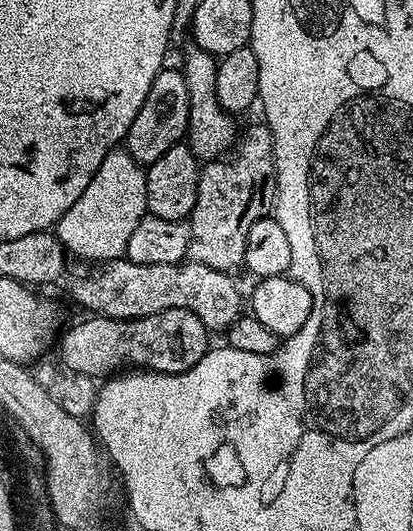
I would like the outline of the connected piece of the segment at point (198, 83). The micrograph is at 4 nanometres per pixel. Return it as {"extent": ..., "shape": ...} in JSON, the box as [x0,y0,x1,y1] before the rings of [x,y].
{"extent":[180,44,235,160],"shape":[[[193,44],[187,46],[186,55],[183,56],[182,63],[180,63],[184,84],[188,84],[188,100],[190,101],[190,119],[188,120],[185,141],[195,158],[213,160],[223,157],[235,145],[235,119],[227,114],[216,100],[216,72],[218,67],[215,55],[204,52],[200,47]]]}

